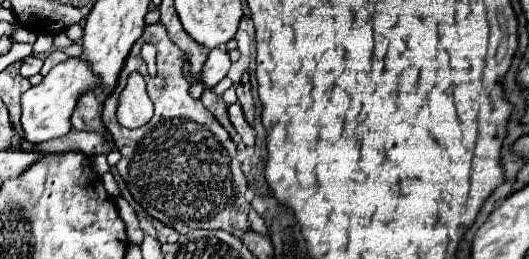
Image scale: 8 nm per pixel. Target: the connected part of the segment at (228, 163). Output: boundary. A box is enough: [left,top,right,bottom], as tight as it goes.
[103,23,251,237]

